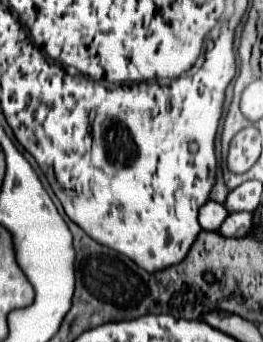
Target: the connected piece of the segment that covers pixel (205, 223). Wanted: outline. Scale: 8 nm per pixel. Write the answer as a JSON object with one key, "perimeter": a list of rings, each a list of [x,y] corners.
{"perimeter":[[[208,201],[208,203],[200,209],[198,221],[200,221],[202,229],[206,229],[206,231],[218,231],[226,217],[228,217],[228,211],[226,211],[226,207],[224,207],[222,203]]]}

